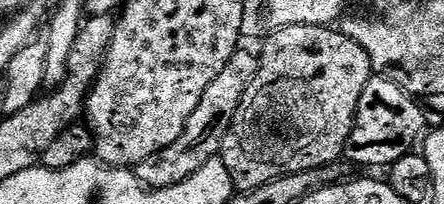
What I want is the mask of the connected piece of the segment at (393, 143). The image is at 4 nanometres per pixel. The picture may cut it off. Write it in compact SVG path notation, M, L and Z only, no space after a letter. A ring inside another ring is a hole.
M380 76L370 78L367 88L363 88L363 96L359 96L357 115L345 145L344 157L361 166L392 166L403 155L410 153L416 142L418 145L426 129L425 118L417 106L420 106L418 99L399 88L399 84L391 84L391 80Z

